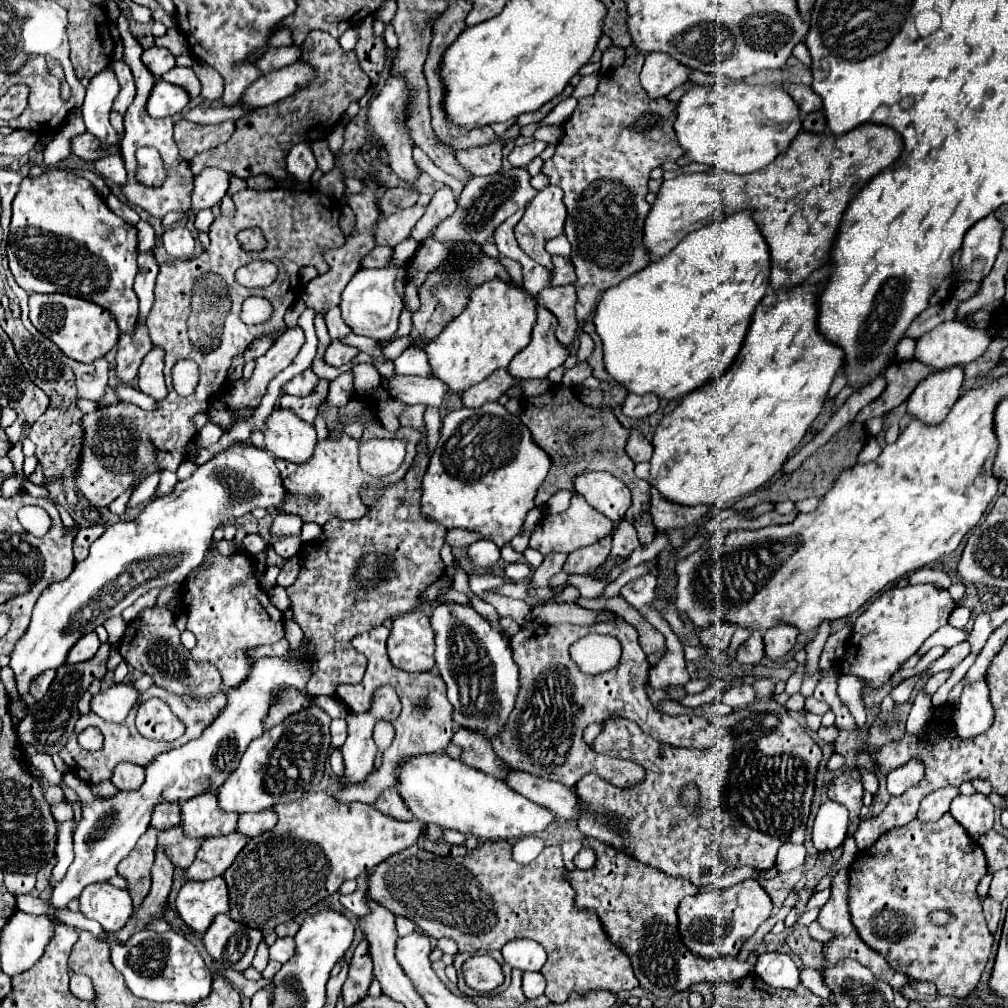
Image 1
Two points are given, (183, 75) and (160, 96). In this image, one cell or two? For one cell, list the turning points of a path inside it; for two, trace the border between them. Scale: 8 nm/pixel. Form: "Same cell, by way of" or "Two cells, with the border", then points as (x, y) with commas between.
Two cells, with the border (161, 78), (173, 85), (182, 87), (193, 100)

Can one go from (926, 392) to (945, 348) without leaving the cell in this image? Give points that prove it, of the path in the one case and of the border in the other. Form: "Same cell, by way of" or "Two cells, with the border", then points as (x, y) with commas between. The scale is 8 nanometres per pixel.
Two cells, with the border (936, 370), (946, 369), (956, 364), (963, 366)

